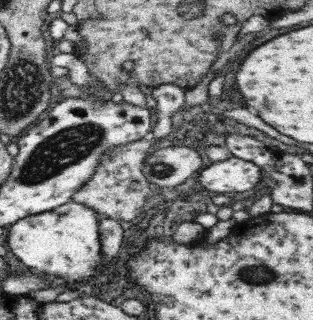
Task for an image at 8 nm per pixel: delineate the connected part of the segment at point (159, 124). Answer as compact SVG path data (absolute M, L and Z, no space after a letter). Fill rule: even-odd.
M165 84L152 90L151 96L158 102L158 105L153 110L156 126L152 131L154 138L151 140L157 143L158 138L165 137L172 132L173 117L184 105L185 92L172 84Z

